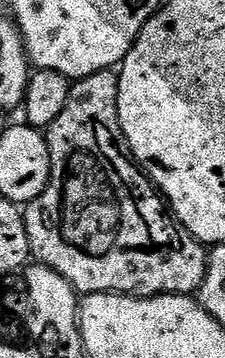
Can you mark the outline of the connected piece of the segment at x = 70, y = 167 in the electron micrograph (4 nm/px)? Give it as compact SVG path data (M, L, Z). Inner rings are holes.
M104 69L101 73L79 78L72 85L64 114L59 116L58 119L54 119L54 123L48 126L46 136L48 138L48 150L50 151L50 179L46 191L40 196L39 201L28 202L24 214L24 222L28 228L28 238L32 248L32 257L39 264L45 265L47 269L53 269L55 273L62 275L62 279L66 279L72 284L73 289L80 295L122 293L126 297L161 297L163 293L195 294L204 282L204 276L208 270L208 253L205 246L201 245L195 237L186 236L185 230L169 216L166 212L165 202L158 196L152 182L148 180L140 166L129 156L124 141L124 133L120 129L120 120L118 119L117 74L111 69Z

